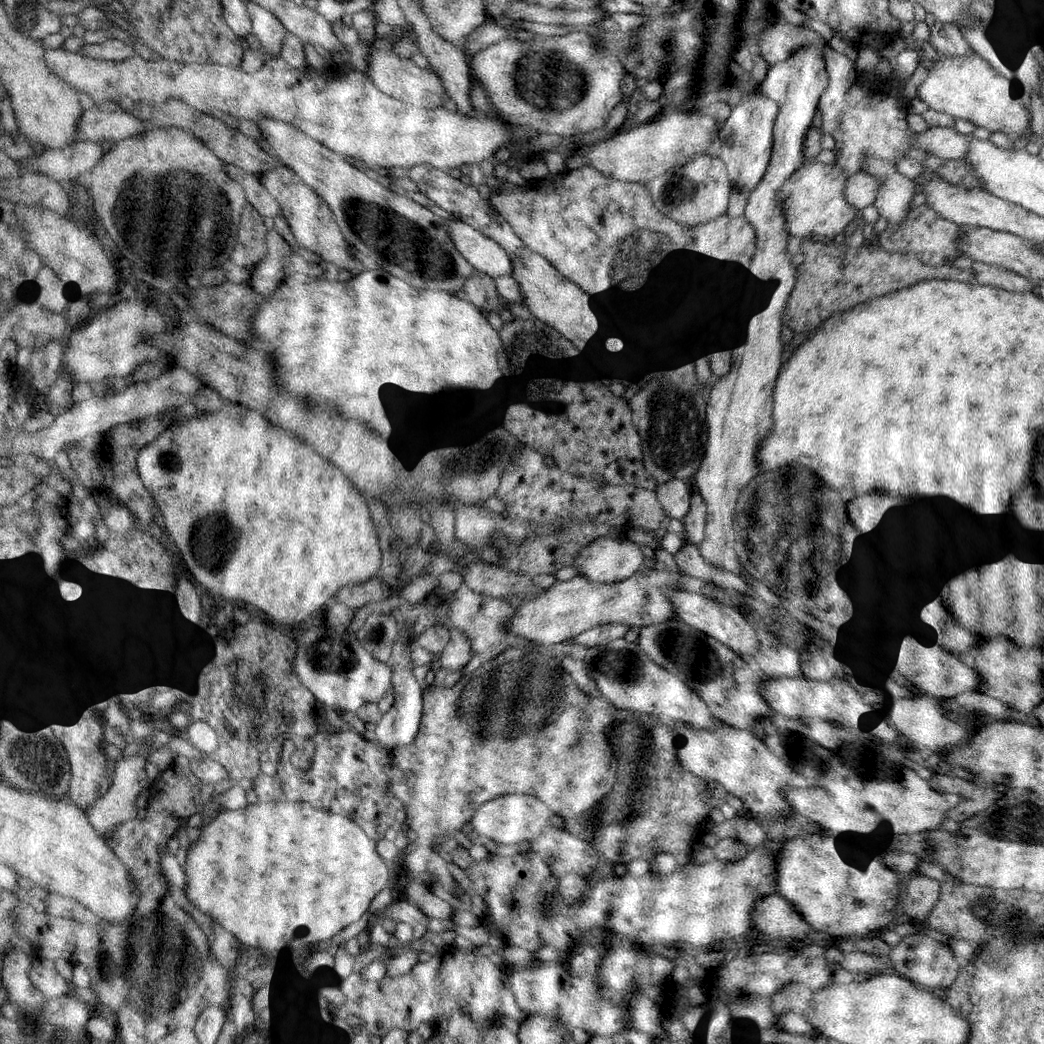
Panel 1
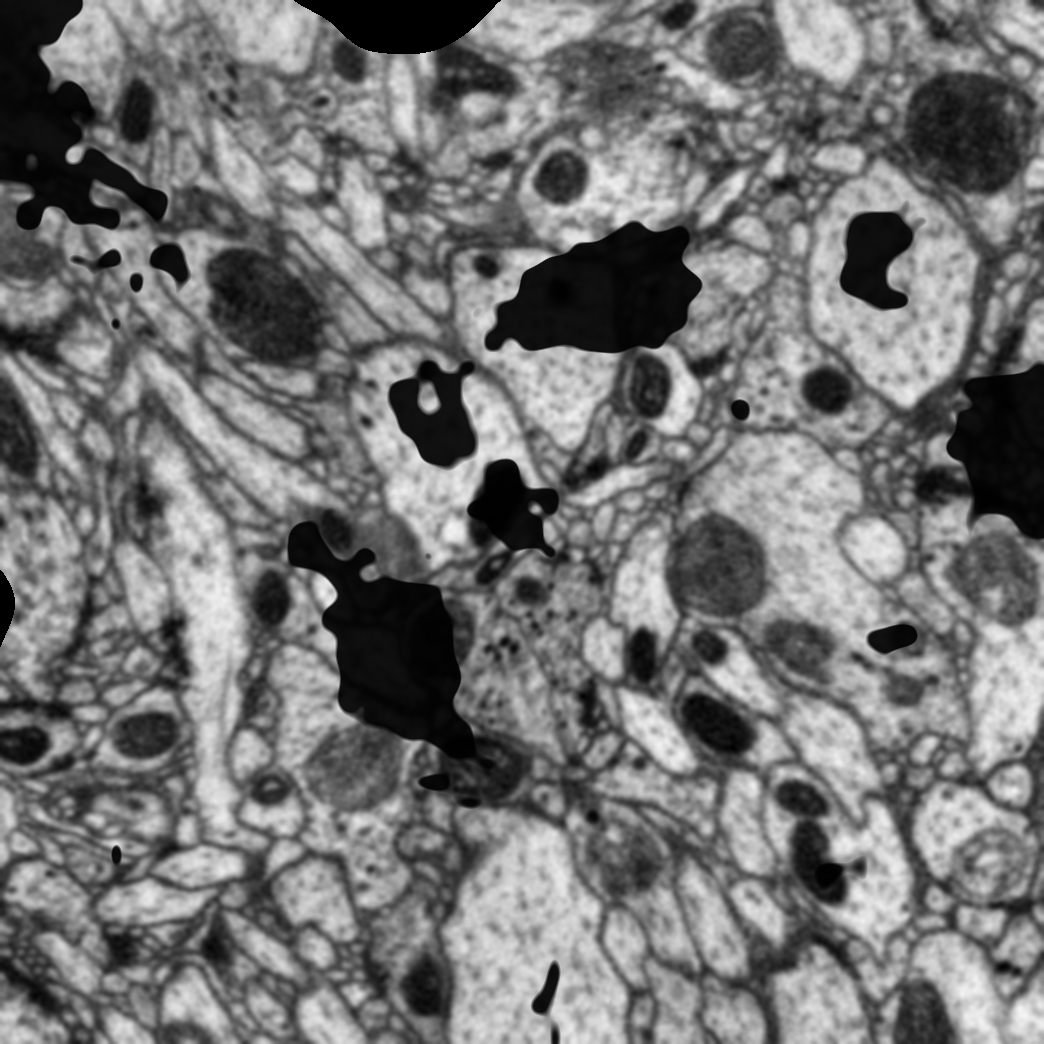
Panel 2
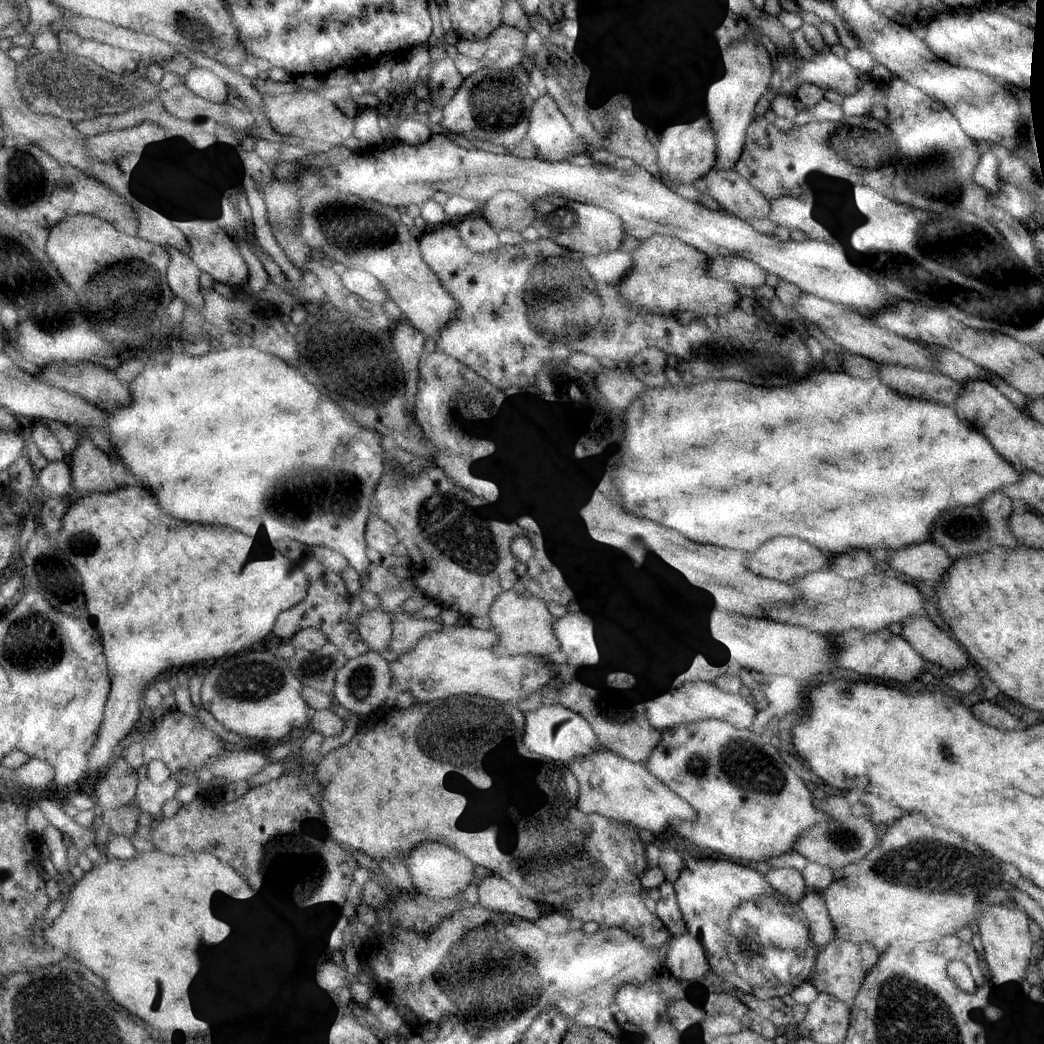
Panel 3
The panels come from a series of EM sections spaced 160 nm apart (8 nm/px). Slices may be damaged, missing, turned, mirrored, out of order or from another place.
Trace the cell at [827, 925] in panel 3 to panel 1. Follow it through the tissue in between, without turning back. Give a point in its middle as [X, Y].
[923, 891]

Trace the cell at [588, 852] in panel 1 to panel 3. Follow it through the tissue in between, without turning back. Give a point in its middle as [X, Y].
[497, 894]

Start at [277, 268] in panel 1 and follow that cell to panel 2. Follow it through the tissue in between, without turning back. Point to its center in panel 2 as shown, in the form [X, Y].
[332, 415]

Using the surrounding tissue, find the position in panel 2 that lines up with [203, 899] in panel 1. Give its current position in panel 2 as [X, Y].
[911, 196]

